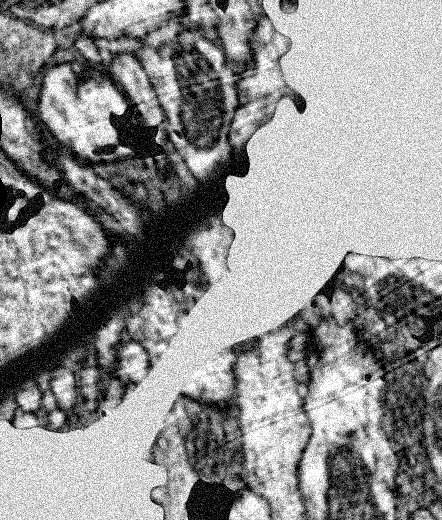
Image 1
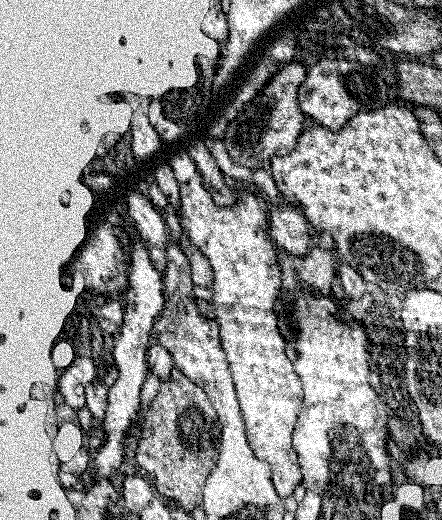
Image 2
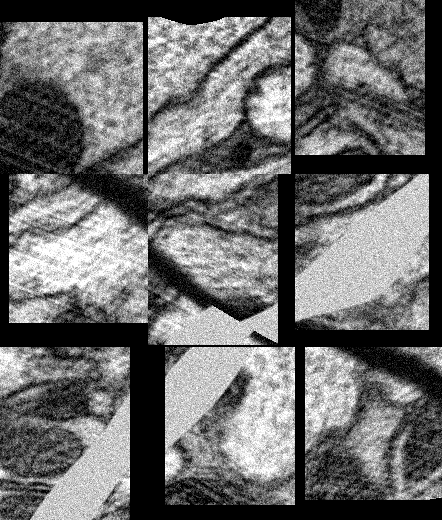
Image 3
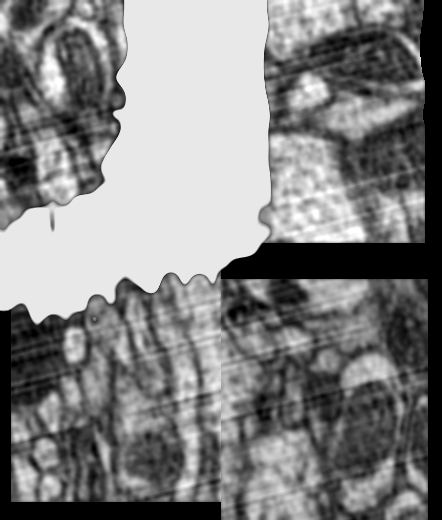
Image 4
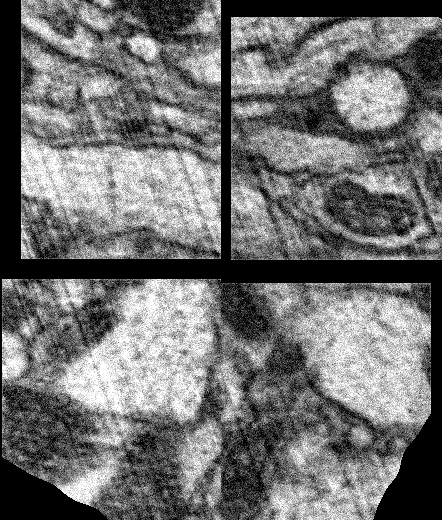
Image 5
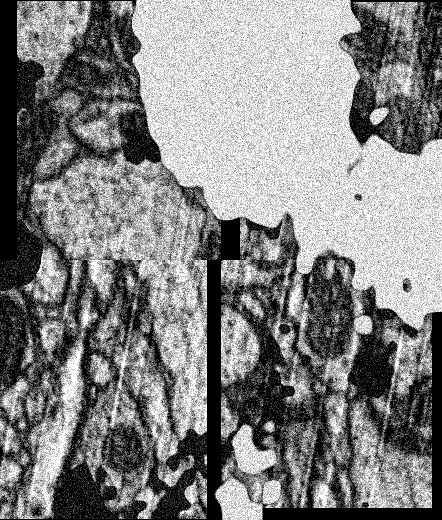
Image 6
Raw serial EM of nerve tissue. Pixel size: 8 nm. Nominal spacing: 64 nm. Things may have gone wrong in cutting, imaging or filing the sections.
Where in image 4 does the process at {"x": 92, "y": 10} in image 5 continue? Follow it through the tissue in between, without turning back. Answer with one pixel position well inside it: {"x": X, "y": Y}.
{"x": 68, "y": 385}

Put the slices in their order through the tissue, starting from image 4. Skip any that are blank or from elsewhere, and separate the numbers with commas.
4, 3, 5, 6, 2, 1

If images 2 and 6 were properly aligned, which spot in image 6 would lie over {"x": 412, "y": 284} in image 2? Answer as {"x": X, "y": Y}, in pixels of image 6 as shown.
{"x": 385, "y": 55}

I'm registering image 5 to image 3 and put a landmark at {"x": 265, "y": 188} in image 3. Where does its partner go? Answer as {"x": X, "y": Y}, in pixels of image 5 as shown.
{"x": 323, "y": 179}

